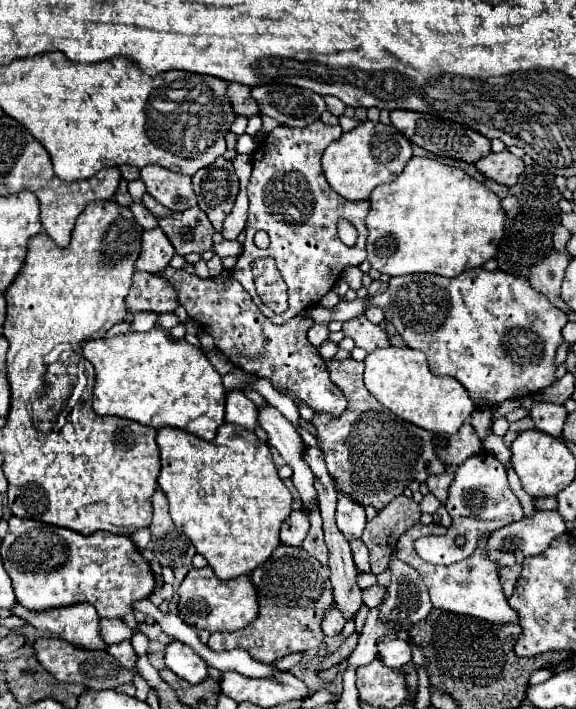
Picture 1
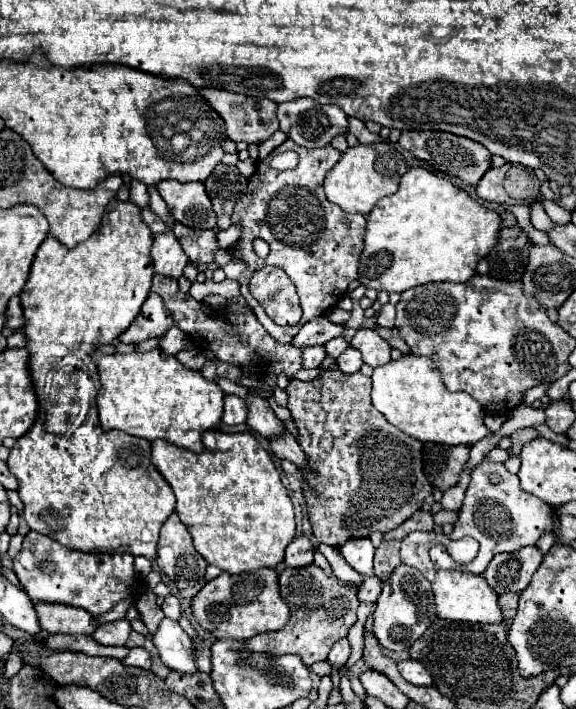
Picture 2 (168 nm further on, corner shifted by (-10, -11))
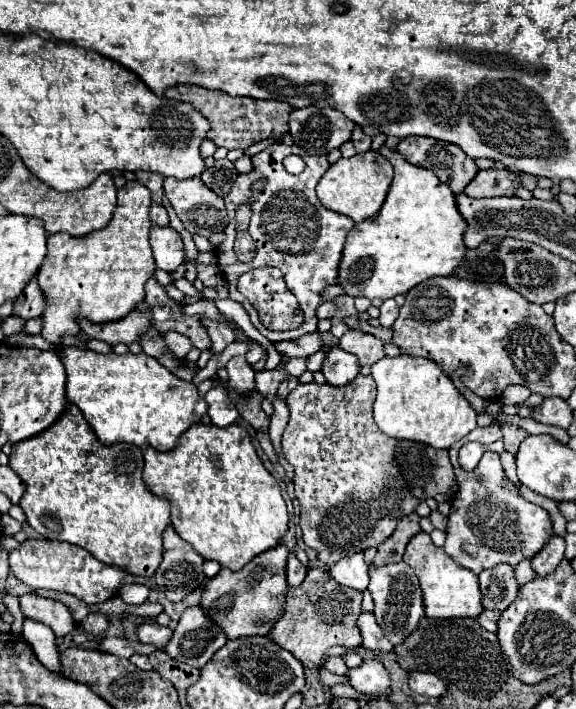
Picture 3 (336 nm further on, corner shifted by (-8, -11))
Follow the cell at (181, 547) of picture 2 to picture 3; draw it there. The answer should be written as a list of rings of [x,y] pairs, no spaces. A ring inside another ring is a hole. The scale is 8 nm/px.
[[[168,525],[164,531],[164,559],[154,575],[158,589],[168,601],[182,601],[206,579],[202,563],[204,557],[198,555],[194,547],[174,531],[172,525]]]

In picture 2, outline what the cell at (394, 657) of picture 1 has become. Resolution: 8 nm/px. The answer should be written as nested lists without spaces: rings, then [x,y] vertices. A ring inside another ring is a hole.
[[[404,659],[398,663],[398,671],[402,673],[402,677],[408,681],[408,683],[414,683],[414,685],[432,685],[432,679],[430,679],[430,673],[422,667],[422,663],[414,661],[414,659]]]

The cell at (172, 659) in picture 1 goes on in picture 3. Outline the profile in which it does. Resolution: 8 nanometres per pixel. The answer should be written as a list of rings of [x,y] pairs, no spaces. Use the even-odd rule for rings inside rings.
[[[142,623],[142,625],[136,627],[136,635],[138,635],[138,639],[140,639],[142,643],[152,643],[152,645],[156,645],[158,649],[162,649],[162,647],[170,641],[172,629],[160,627],[160,625],[156,625],[156,623]]]

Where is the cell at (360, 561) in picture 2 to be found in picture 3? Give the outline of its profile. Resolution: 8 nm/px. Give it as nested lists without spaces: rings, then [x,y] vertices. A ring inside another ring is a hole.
[[[362,553],[340,559],[328,571],[332,579],[336,579],[344,587],[354,587],[358,591],[364,591],[368,587],[368,565],[364,563]]]

